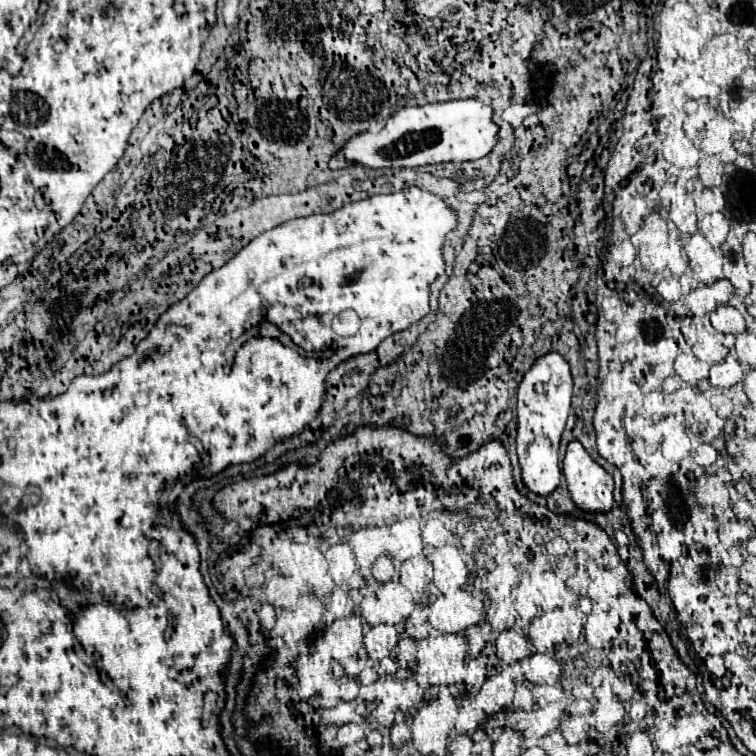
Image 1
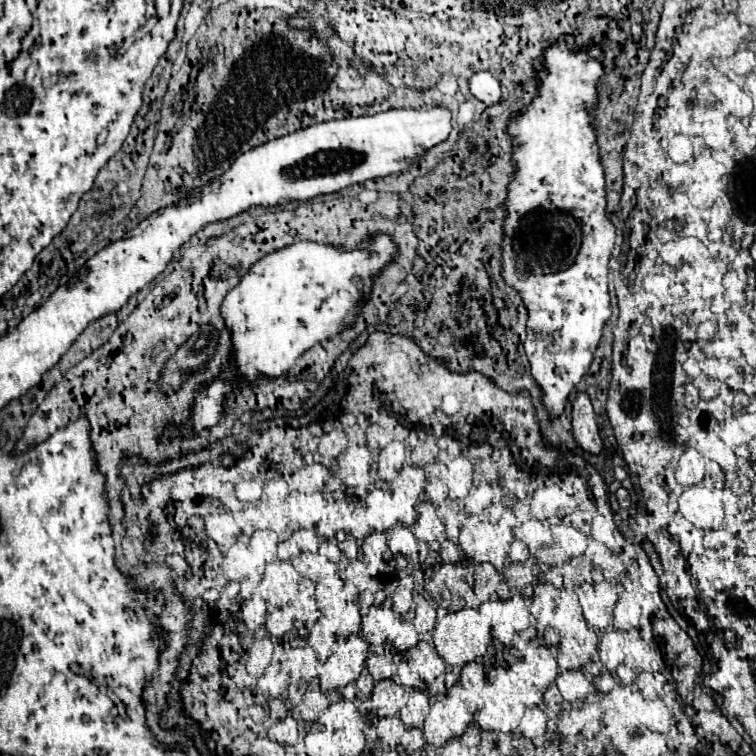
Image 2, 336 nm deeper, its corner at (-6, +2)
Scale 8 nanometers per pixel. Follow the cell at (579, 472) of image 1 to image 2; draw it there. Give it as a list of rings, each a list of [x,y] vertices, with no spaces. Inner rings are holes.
[[[579,392],[573,402],[573,438],[577,446],[581,446],[589,454],[599,454],[603,450],[591,400],[583,392]]]

